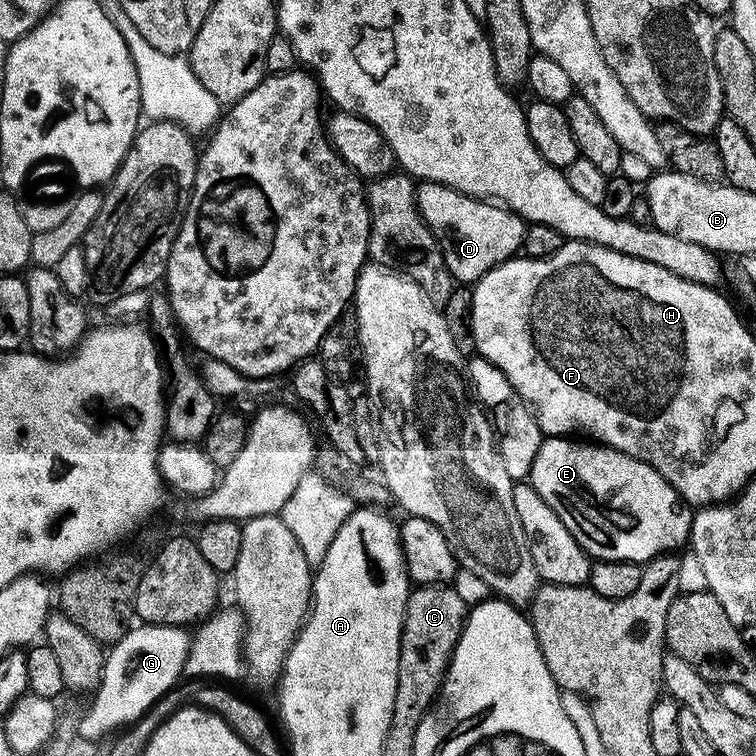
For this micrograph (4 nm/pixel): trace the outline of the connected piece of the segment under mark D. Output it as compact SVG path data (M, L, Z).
M425 183L416 184L416 205L440 243L453 281L481 280L490 269L513 259L523 249L526 221L511 208L443 186L433 189L438 200L425 200L426 190Z

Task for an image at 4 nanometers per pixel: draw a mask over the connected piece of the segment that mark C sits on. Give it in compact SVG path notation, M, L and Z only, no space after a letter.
M422 584L413 587L404 607L404 629L400 635L400 665L396 687L396 708L392 711L392 728L398 730L404 720L419 717L435 701L444 673L452 661L458 638L464 629L466 604L448 584Z

